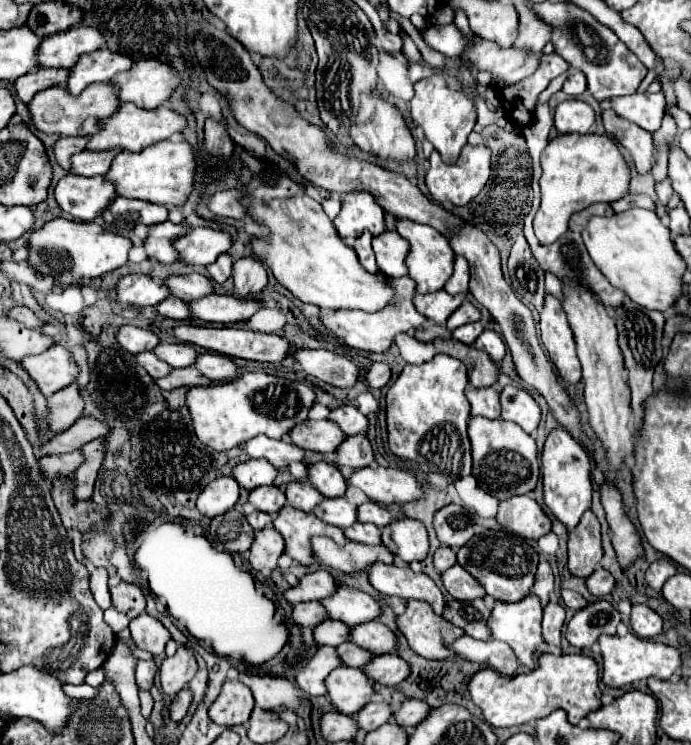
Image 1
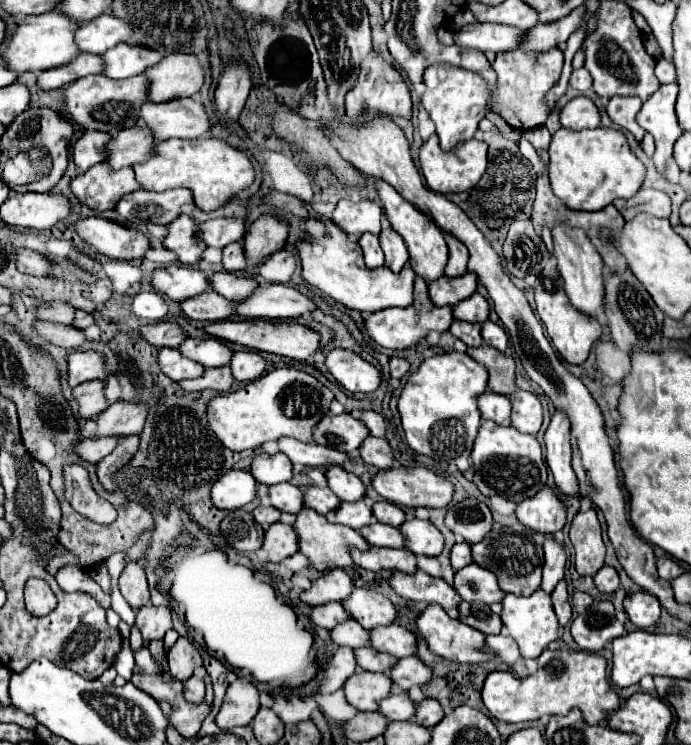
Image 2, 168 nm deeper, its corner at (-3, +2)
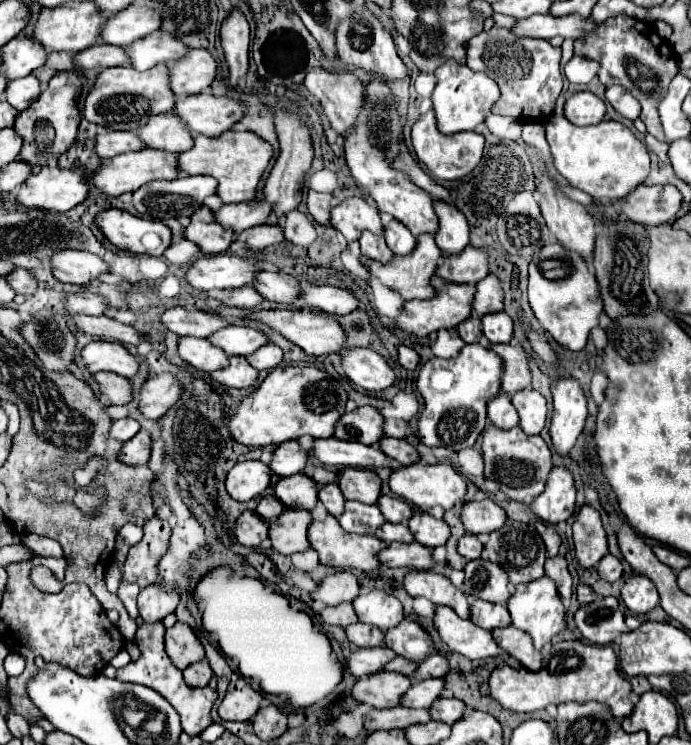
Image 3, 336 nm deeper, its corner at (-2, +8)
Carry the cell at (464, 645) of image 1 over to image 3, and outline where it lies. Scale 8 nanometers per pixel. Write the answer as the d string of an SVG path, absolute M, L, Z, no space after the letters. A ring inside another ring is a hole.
M508 626L508 628L496 628L492 634L498 646L516 660L520 660L522 666L526 666L528 670L542 668L542 654L538 650L532 652L532 638L524 630Z

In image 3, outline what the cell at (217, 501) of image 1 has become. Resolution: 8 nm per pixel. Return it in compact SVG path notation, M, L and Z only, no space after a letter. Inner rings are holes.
M260 460L238 462L226 478L226 488L234 500L246 502L260 496L270 486L272 470Z

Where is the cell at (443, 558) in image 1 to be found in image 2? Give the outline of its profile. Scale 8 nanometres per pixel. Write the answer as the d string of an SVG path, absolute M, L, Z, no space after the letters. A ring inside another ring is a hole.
M459 542L459 544L455 544L455 546L451 548L451 566L453 566L453 570L461 570L461 568L465 568L467 564L473 562L469 548L471 548L471 546L469 546L467 542Z

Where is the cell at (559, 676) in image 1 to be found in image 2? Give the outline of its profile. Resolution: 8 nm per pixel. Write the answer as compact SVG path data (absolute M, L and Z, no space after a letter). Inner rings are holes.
M545 650L539 656L539 670L533 676L517 678L511 672L491 672L485 678L481 696L485 708L501 722L525 722L525 720L531 722L531 720L539 720L543 714L567 714L571 708L579 708L587 724L599 724L601 720L605 720L605 712L619 708L617 692L607 682L607 662L603 656L591 652L563 654L561 650Z

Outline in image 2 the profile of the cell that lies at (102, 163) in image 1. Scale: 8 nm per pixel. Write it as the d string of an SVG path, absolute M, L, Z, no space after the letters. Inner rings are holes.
M125 128L107 142L105 162L111 170L119 170L137 164L137 160L147 160L147 152L151 152L151 148L151 136L147 136L143 128Z

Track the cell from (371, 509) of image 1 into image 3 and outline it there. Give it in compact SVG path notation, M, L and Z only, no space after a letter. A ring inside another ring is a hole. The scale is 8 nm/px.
M380 496L378 506L384 514L384 518L392 524L400 524L400 522L408 522L412 516L412 506L402 500L402 498L392 498L392 496Z

